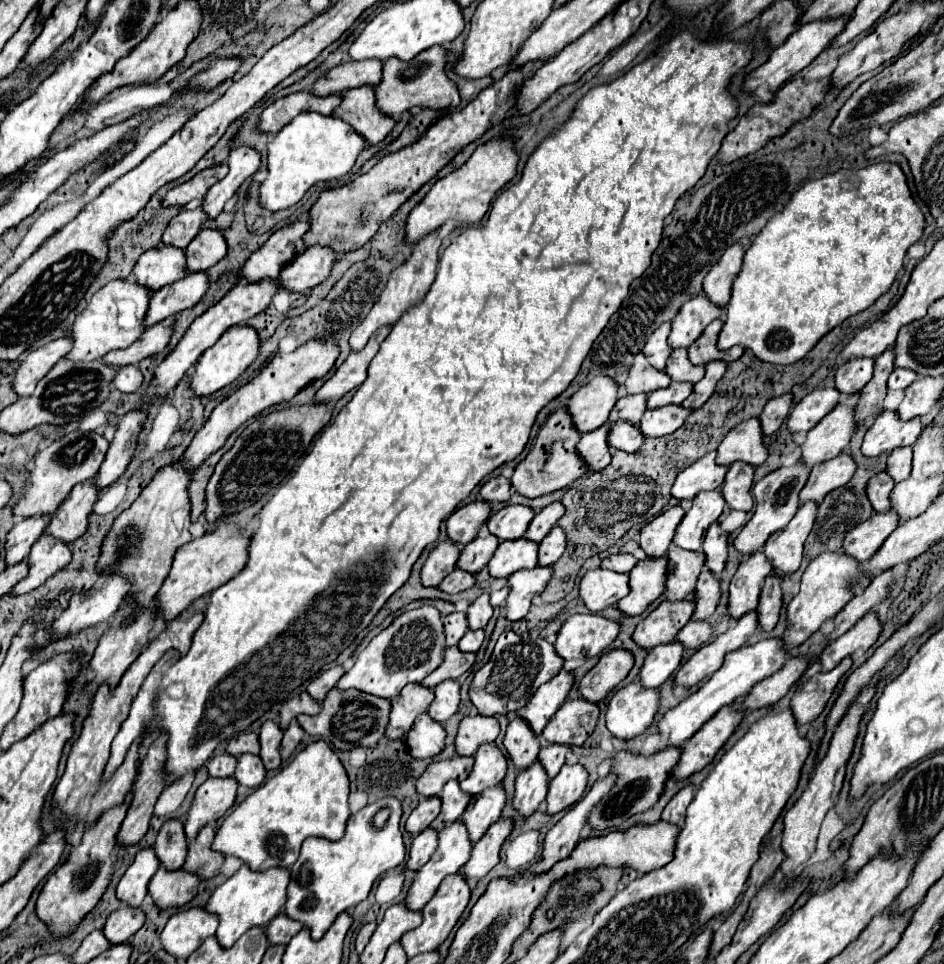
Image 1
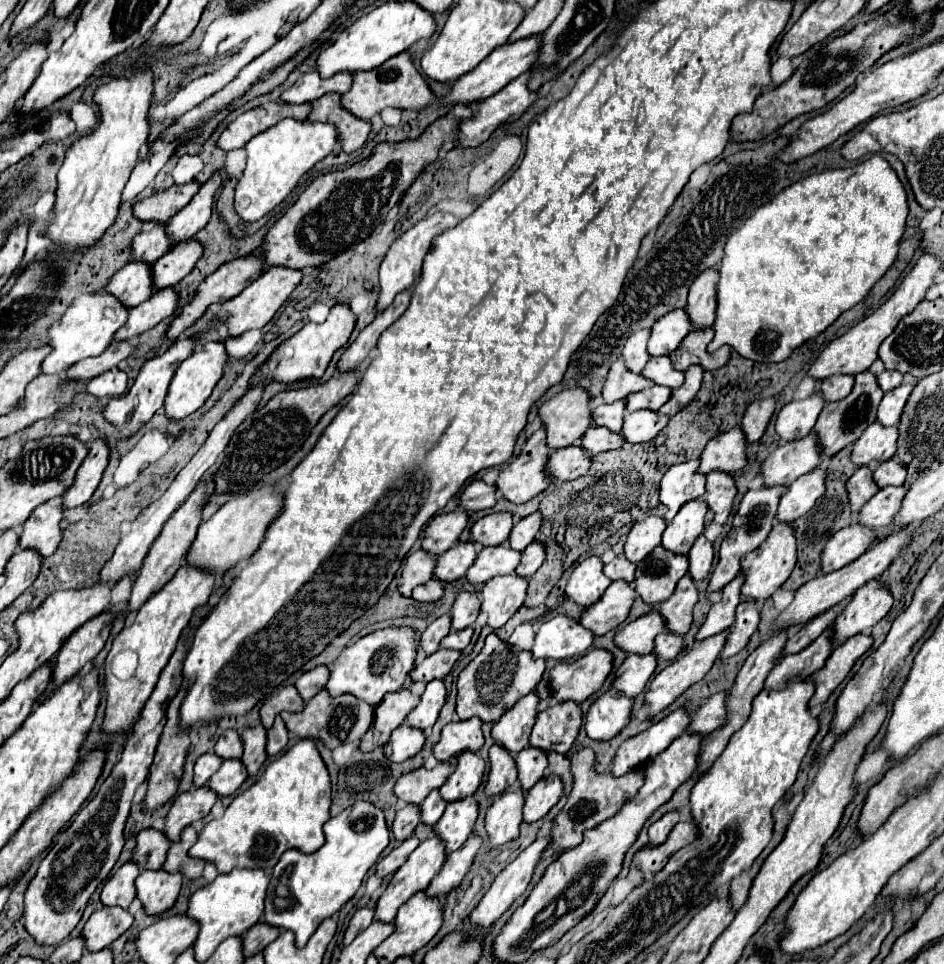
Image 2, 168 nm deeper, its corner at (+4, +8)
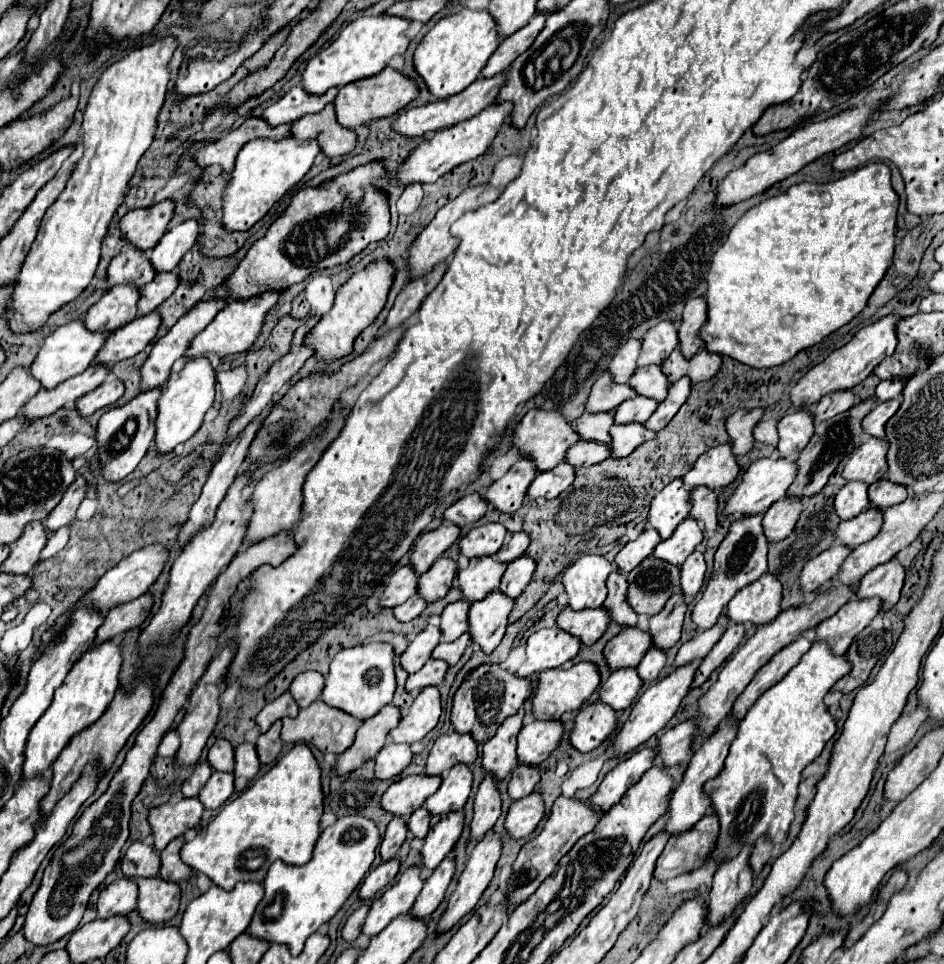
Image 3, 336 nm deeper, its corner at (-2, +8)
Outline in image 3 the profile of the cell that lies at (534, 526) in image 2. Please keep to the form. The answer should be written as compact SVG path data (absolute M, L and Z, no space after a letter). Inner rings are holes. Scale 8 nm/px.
M518 532L518 534L512 534L504 544L502 548L494 554L494 558L502 564L510 564L512 560L520 558L526 550L526 546L530 544L530 538L526 536L526 532Z

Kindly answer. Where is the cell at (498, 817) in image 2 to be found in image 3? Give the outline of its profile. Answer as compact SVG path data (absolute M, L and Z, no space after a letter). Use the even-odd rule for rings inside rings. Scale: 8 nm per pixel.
M488 832L472 848L470 860L464 872L460 874L458 886L448 900L448 908L436 924L436 934L448 932L478 904L482 892L488 888L494 876L494 866L500 858L500 850L502 850L502 842L500 836L496 836L494 832Z

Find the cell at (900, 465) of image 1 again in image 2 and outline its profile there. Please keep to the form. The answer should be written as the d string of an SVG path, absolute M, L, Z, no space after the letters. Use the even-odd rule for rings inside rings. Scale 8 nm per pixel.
M894 456L894 458L890 458L890 460L884 460L884 462L876 468L874 480L876 480L876 484L878 484L880 488L890 486L890 484L892 484L892 486L900 486L900 484L904 482L906 474L908 474L908 468Z

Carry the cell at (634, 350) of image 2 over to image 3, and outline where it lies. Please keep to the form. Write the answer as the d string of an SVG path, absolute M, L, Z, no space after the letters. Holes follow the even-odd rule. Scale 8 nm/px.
M628 340L612 358L612 362L608 364L608 372L612 376L612 380L616 384L626 384L626 380L630 380L630 376L634 374L636 360L638 360L638 352L640 352L640 340Z

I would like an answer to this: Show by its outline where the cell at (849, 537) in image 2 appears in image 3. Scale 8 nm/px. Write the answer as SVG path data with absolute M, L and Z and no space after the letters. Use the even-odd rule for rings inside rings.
M828 548L816 558L808 560L800 574L800 590L802 592L814 592L820 586L826 586L830 582L830 576L838 572L838 564L846 558L846 548Z

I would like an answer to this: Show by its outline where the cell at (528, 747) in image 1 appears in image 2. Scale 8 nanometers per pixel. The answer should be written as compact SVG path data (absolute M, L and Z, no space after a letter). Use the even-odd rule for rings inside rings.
M500 744L490 748L490 766L492 768L488 772L488 784L486 784L486 792L490 796L498 796L518 780L514 756Z

